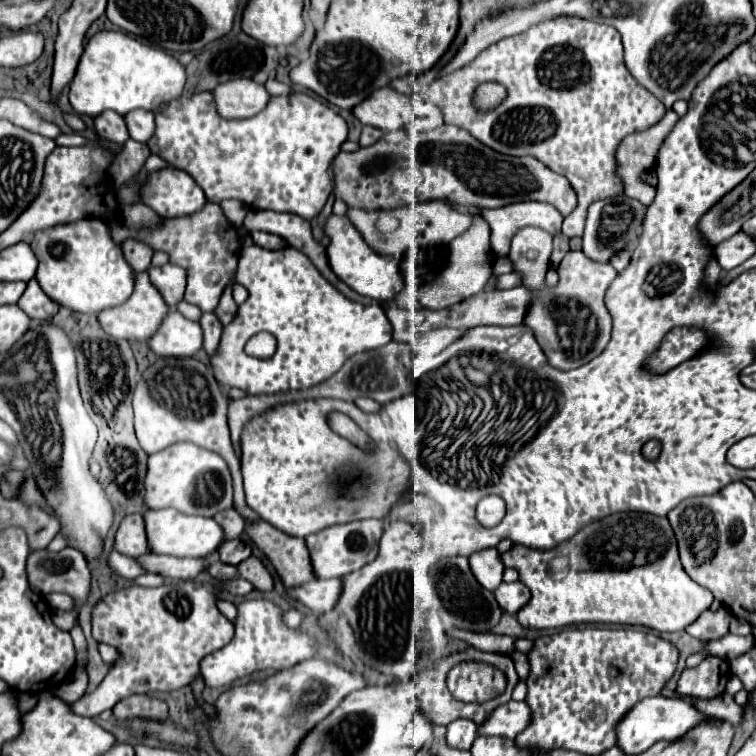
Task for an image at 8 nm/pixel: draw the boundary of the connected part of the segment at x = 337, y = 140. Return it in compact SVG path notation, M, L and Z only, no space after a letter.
M200 92L190 98L182 96L178 100L172 100L168 108L156 114L156 132L148 140L148 148L152 154L166 160L170 166L188 172L204 190L208 202L240 200L252 210L292 212L306 220L312 220L316 214L320 214L332 192L330 162L340 152L340 146L346 136L346 120L330 106L302 92L272 96L260 114L246 120L220 118L212 94Z

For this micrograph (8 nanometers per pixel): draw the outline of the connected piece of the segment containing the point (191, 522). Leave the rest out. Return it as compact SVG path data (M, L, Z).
M172 508L144 512L144 526L152 554L168 554L176 558L206 558L206 554L212 554L224 540L224 532L212 518L184 516Z

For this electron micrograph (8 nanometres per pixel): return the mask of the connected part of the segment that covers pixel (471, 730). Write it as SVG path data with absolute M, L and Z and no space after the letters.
M458 718L454 722L450 722L446 726L446 740L452 748L464 748L464 750L470 750L472 742L476 740L476 724L468 718Z

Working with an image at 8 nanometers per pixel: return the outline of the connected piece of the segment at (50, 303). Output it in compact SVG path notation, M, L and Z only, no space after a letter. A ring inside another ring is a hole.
M32 278L28 282L28 288L26 292L20 296L18 300L18 306L30 316L30 318L36 318L36 320L50 320L56 312L58 312L58 304L54 300L50 300L42 288L38 286L38 282Z

